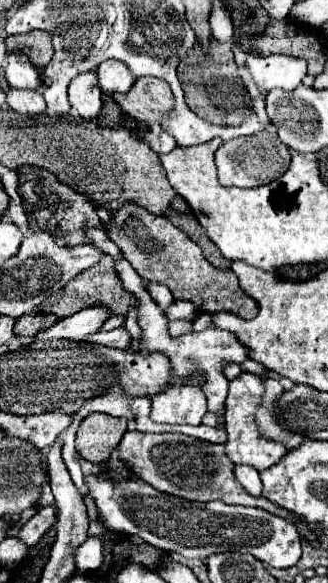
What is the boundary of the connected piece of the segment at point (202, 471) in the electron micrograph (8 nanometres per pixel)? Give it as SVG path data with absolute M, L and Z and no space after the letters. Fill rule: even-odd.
M125 433L119 447L119 459L129 463L131 469L149 485L153 485L155 489L175 495L175 497L183 497L189 501L223 501L229 505L253 505L253 507L261 507L277 517L283 519L291 519L291 521L305 523L305 519L297 517L285 509L279 509L277 505L273 505L267 499L259 499L259 497L251 497L245 493L245 489L241 487L241 483L235 479L233 473L233 463L225 453L225 445L217 445L217 443L207 443L207 441L199 441L181 433Z

